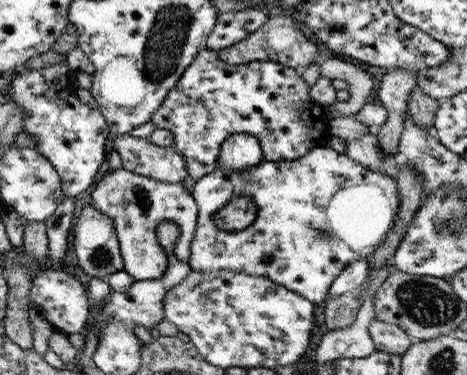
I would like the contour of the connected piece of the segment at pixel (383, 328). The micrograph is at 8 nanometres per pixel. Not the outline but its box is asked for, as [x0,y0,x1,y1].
[368,318,414,356]

